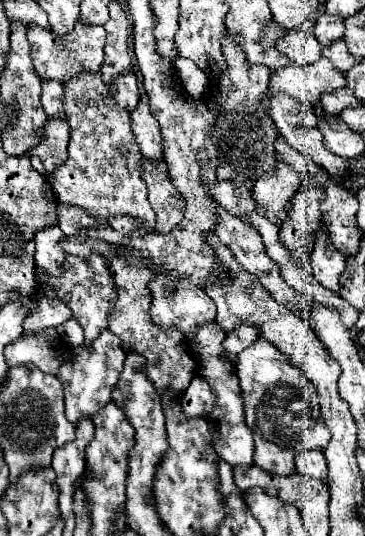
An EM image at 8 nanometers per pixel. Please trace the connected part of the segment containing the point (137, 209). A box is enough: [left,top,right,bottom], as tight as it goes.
[51,72,155,228]

